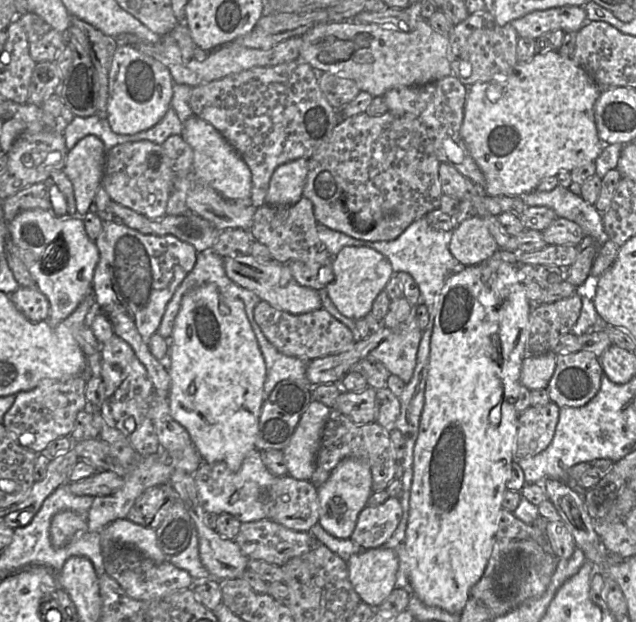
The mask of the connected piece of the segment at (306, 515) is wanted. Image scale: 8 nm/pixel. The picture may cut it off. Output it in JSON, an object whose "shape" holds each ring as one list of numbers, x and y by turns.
{"shape":[[286,475,275,479,268,519,295,531,309,532,319,522,317,488]]}

